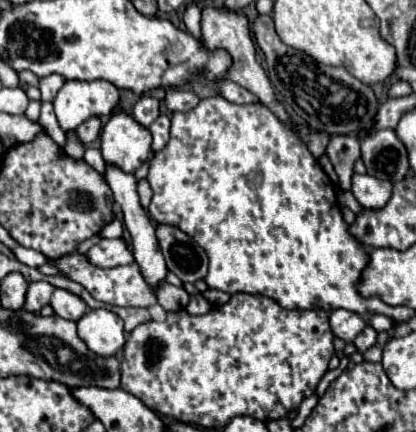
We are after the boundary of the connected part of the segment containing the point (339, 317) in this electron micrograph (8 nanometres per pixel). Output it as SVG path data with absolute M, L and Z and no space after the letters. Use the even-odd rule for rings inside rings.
M348 310L330 312L330 328L332 328L334 336L342 338L344 342L352 342L356 338L356 334L360 334L364 330L364 326L366 326L366 320L354 312L348 312Z

